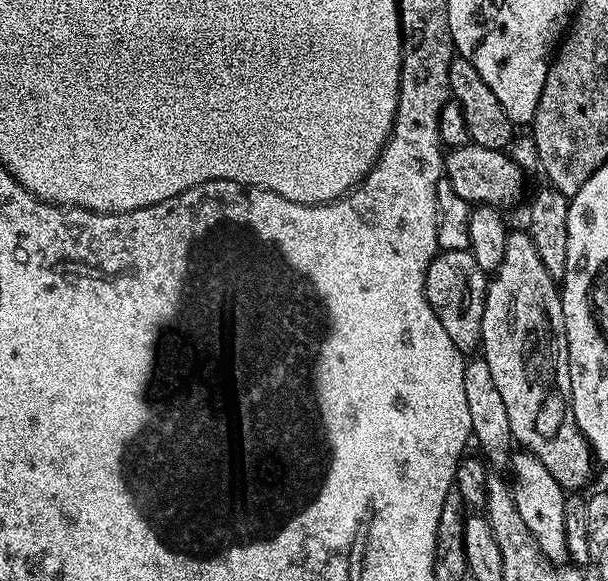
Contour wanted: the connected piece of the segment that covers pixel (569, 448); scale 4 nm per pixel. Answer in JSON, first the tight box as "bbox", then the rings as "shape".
{"bbox":[479,231,590,490],"shape":[[[509,231],[504,242],[504,253],[500,264],[496,265],[487,281],[484,289],[484,309],[482,310],[482,320],[480,322],[479,343],[483,346],[482,357],[490,368],[490,375],[494,380],[494,385],[498,388],[498,394],[501,396],[501,404],[505,406],[506,418],[509,420],[509,430],[511,435],[522,443],[527,451],[532,452],[554,474],[561,488],[571,490],[584,480],[584,475],[588,472],[588,456],[590,460],[590,449],[580,434],[580,428],[576,425],[576,420],[572,417],[572,401],[568,394],[568,347],[566,346],[566,330],[564,329],[564,315],[562,314],[562,302],[560,301],[560,289],[557,281],[542,266],[542,258],[538,258],[538,250],[534,250],[534,242],[527,231],[520,232]]]}

